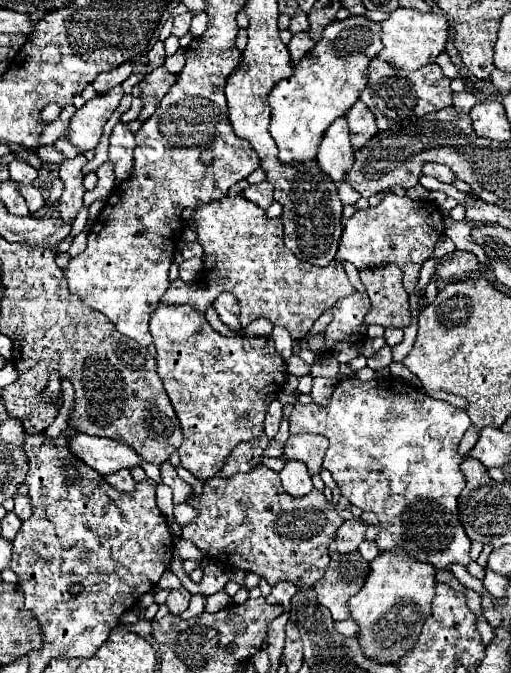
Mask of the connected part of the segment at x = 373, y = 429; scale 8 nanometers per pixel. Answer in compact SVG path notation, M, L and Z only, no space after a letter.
M357 377L339 381L327 407L319 407L317 403L295 403L289 415L291 433L319 433L329 439L323 467L331 471L341 495L345 495L351 505L361 511L373 511L379 517L381 529L375 539L379 549L389 551L403 545L413 557L427 563L431 561L437 569L449 569L451 563L467 565L471 561L471 539L467 539L467 533L457 519L457 497L465 487L463 473L459 471L463 455L459 455L457 447L469 423L469 415L463 409L457 409L447 401L431 399L401 379L361 381Z

